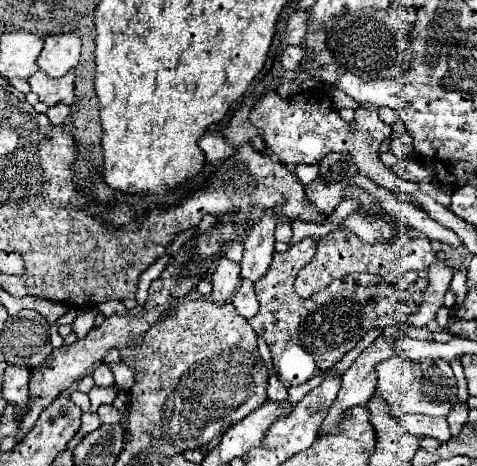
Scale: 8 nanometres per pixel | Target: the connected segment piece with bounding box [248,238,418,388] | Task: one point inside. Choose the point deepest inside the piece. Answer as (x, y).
(306, 336)

